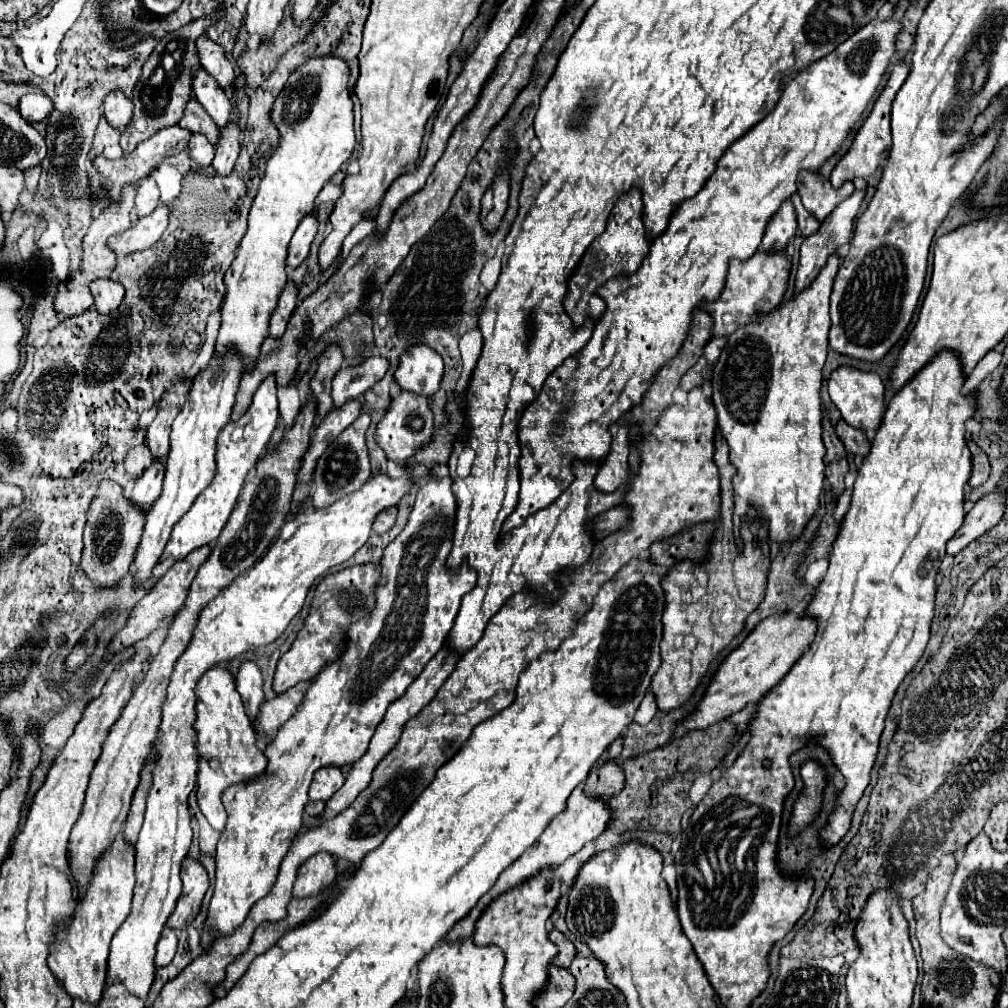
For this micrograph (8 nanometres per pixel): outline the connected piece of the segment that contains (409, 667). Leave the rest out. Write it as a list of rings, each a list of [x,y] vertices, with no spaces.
[[[431,477],[417,493],[405,529],[383,551],[379,561],[381,577],[375,585],[375,609],[371,615],[355,621],[351,629],[347,629],[345,651],[319,671],[295,715],[279,727],[271,747],[265,747],[265,757],[269,761],[265,773],[257,779],[235,783],[221,795],[229,819],[217,843],[215,893],[209,903],[209,915],[201,939],[205,951],[217,937],[233,933],[245,921],[249,909],[273,889],[279,865],[289,851],[289,843],[303,825],[303,809],[309,801],[307,791],[313,773],[329,765],[353,765],[367,751],[387,707],[405,693],[429,659],[443,647],[455,623],[455,615],[459,613],[463,595],[475,587],[475,571],[467,563],[463,563],[459,571],[447,571],[445,567],[451,551],[451,527],[455,527],[455,495],[451,495],[451,477]]]

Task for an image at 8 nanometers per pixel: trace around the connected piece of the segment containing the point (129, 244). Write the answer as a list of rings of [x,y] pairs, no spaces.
[[[159,203],[159,207],[151,215],[139,219],[133,227],[123,231],[123,235],[111,235],[111,239],[107,239],[107,247],[111,247],[111,251],[115,251],[117,255],[149,249],[151,245],[155,245],[155,241],[161,239],[167,223],[169,207]]]

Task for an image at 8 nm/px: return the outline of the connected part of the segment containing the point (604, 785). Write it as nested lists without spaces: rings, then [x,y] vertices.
[[[607,761],[607,763],[591,769],[591,775],[587,777],[583,789],[589,797],[607,801],[623,789],[623,783],[625,783],[623,769],[615,761]]]

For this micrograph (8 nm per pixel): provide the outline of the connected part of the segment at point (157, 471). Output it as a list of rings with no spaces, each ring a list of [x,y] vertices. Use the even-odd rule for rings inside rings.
[[[153,461],[151,467],[147,467],[145,473],[135,481],[129,501],[137,503],[137,507],[143,513],[147,513],[153,507],[155,499],[159,499],[159,491],[163,487],[163,475],[165,475],[165,463]]]

